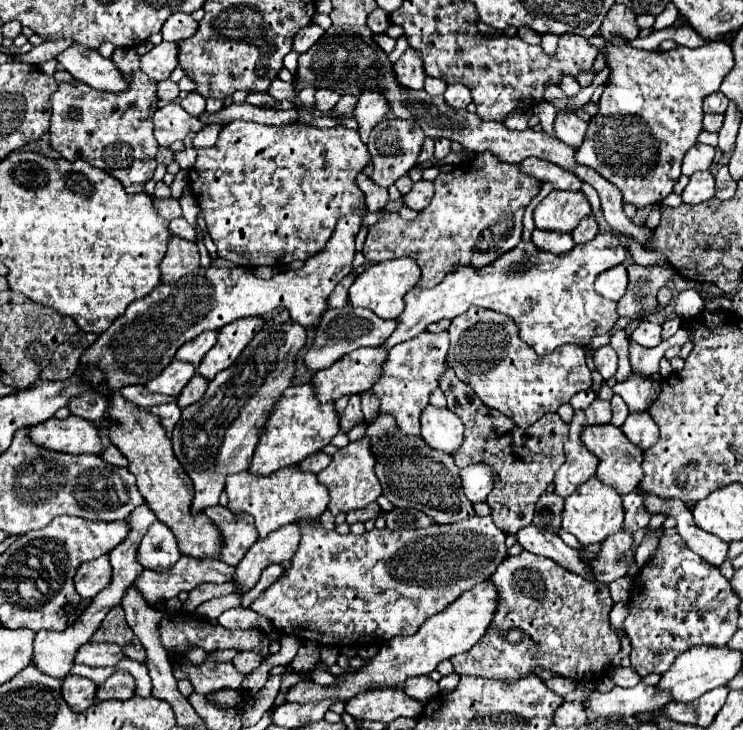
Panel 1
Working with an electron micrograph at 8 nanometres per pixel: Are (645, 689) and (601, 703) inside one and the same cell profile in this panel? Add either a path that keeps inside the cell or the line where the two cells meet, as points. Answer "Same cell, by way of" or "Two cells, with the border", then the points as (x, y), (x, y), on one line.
Same cell, by way of (623, 695)

